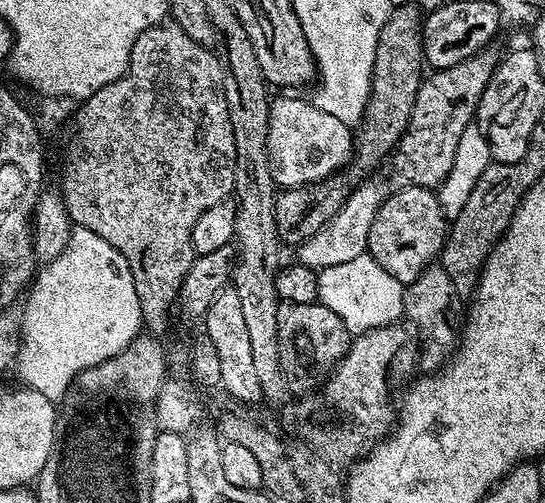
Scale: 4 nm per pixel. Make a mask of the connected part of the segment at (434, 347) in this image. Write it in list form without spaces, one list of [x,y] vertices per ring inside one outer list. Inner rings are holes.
[[[435,263],[429,269],[425,269],[411,285],[405,286],[400,293],[400,309],[404,314],[405,320],[416,330],[420,338],[420,365],[423,370],[437,371],[450,360],[453,352],[458,347],[460,340],[460,313],[458,317],[457,309],[459,302],[456,300],[456,294],[452,287],[452,279],[448,279],[445,270],[441,264]]]

